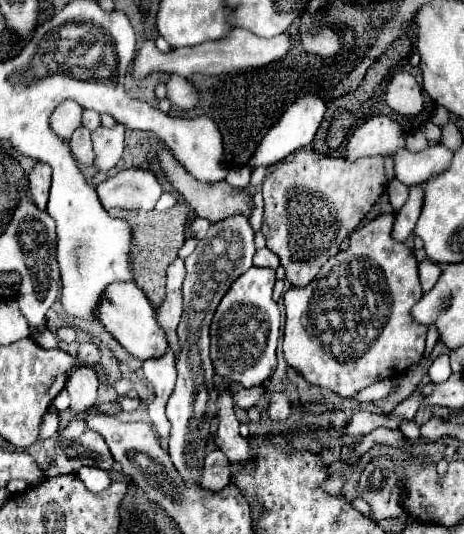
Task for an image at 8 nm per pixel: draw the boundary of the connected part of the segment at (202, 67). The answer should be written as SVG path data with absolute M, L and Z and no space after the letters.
M236 28L222 40L214 42L204 42L198 46L190 48L176 48L170 50L168 54L160 52L154 44L154 40L146 40L134 60L134 78L142 80L150 72L168 72L168 74L180 74L180 76L192 76L192 74L226 74L226 72L236 72L236 70L246 70L254 66L264 66L268 62L280 60L286 56L290 50L290 36L280 34L274 38L260 38L248 30Z

